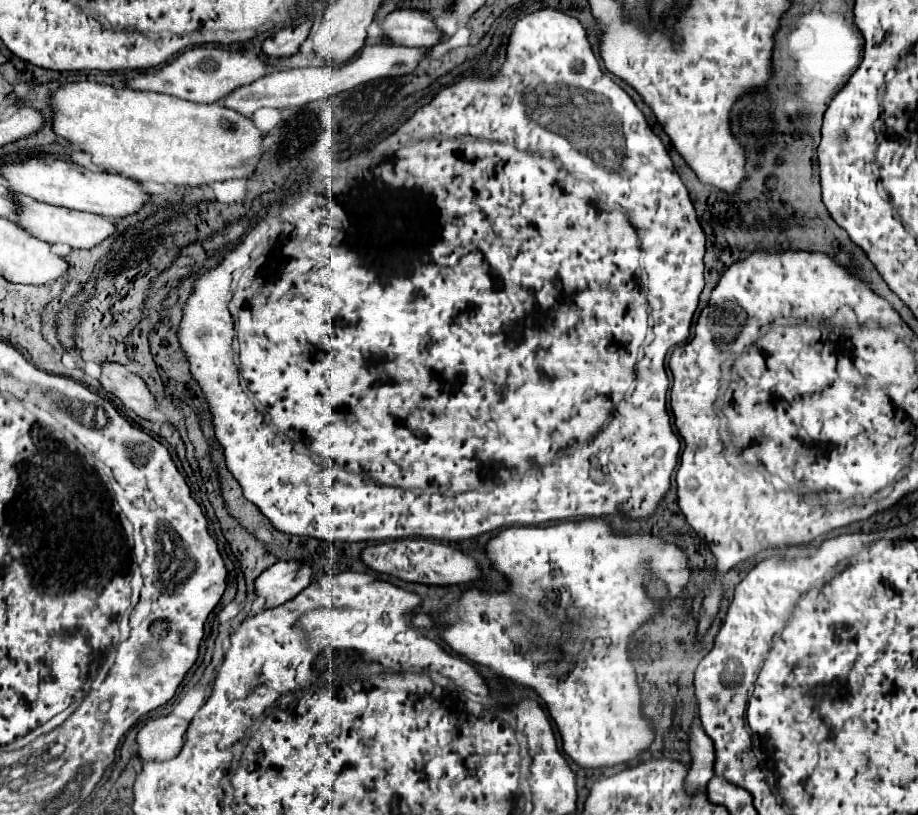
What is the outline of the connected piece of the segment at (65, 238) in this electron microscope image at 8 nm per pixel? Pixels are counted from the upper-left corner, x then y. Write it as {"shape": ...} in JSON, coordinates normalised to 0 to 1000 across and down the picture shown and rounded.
{"shape":[[[24,243],[20,248],[17,272],[24,275],[31,285],[37,285],[37,290],[41,290],[44,294],[57,299],[74,299],[78,304],[102,304],[126,285],[125,275],[130,267],[113,267],[102,260],[76,256],[78,255],[63,255],[63,253],[39,248],[35,243]]]}

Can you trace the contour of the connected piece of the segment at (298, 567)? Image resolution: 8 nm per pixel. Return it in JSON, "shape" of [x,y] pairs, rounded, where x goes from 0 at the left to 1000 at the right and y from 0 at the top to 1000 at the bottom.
{"shape":[[[303,687],[290,702],[285,702],[279,712],[279,729],[290,734],[290,746],[303,744],[333,719],[338,719],[342,709],[340,694],[331,687]]]}

